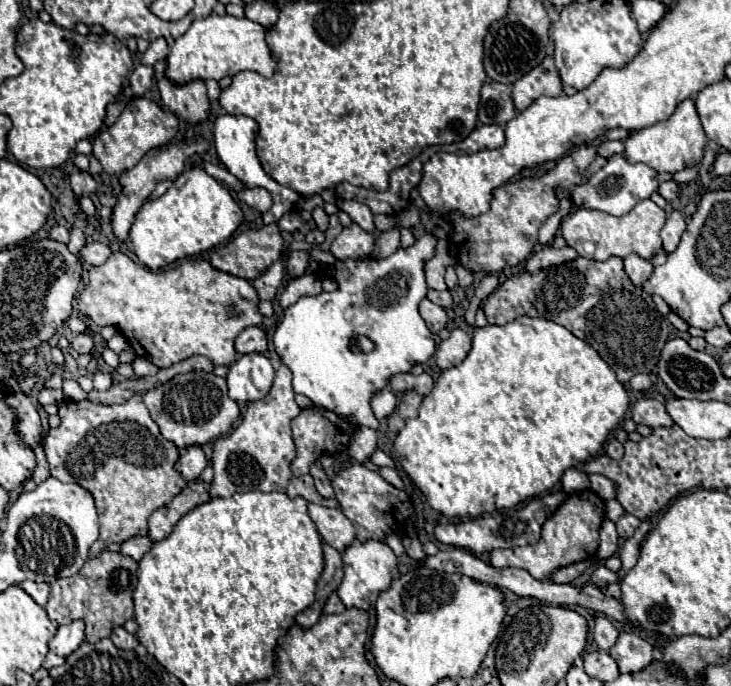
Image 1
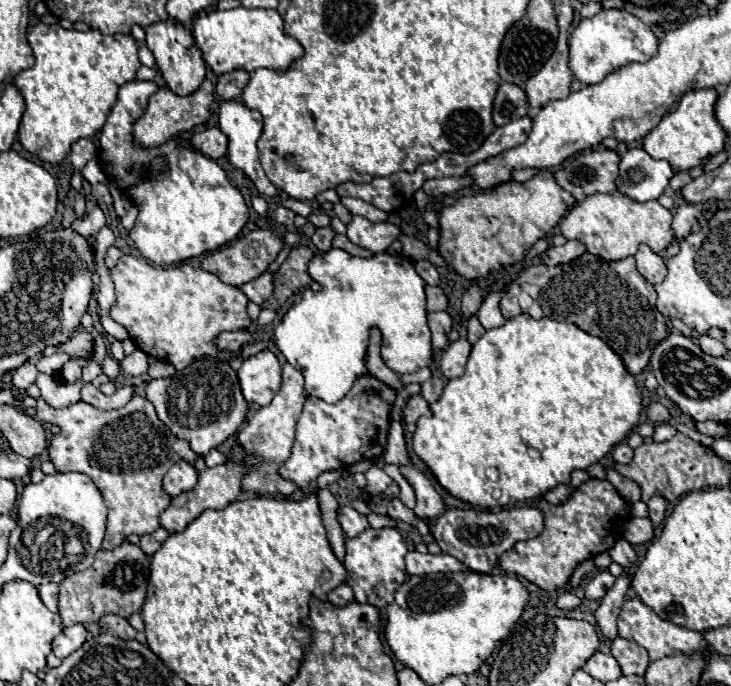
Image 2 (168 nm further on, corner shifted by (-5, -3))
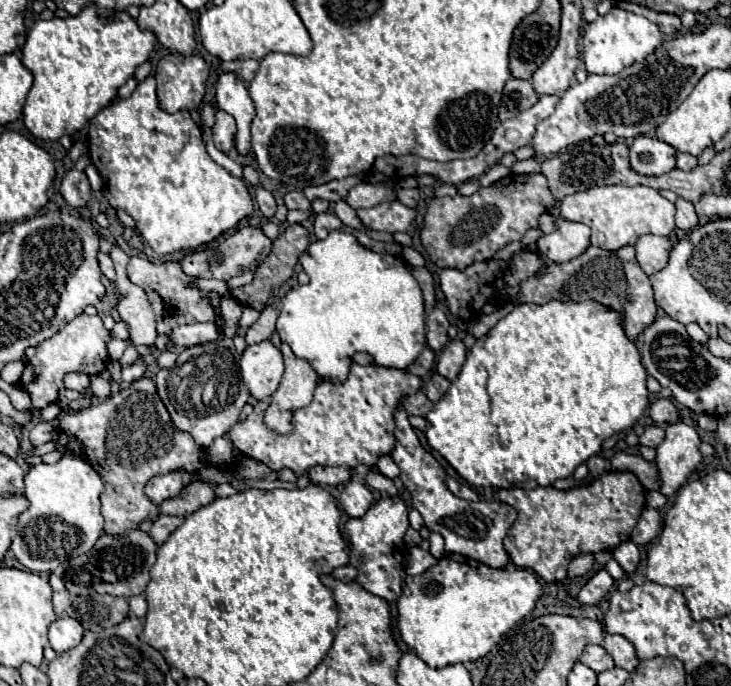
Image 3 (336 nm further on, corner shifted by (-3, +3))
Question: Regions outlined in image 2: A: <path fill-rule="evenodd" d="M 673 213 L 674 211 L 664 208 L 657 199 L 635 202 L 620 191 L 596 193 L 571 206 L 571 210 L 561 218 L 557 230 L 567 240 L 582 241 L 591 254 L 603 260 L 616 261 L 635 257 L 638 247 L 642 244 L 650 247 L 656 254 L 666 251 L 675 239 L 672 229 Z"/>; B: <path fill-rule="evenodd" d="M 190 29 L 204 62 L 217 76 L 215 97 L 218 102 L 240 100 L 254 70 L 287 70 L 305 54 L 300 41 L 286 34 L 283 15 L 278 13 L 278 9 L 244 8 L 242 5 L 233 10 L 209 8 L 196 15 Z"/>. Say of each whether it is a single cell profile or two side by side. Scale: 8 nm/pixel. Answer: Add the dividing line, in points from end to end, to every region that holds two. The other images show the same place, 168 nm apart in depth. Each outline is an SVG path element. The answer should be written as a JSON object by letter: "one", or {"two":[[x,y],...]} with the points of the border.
{"A":"one","B":{"two":[[249,73],[245,69],[234,69],[217,76]]}}

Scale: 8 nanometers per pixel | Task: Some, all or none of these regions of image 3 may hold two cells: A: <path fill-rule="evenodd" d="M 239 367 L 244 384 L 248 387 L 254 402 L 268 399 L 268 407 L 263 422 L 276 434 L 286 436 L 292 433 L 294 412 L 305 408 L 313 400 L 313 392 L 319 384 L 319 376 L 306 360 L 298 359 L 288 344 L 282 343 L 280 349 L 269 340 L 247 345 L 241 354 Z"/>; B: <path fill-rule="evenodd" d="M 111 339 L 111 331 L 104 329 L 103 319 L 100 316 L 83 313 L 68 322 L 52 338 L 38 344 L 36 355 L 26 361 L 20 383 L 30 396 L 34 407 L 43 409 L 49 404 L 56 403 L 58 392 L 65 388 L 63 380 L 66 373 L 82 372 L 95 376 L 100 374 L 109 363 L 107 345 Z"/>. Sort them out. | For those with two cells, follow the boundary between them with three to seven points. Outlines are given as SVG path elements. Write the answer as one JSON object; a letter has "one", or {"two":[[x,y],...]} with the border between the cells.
{"A":{"two":[[280,349],[279,352],[282,356],[284,367],[283,374],[269,399]]},"B":"one"}

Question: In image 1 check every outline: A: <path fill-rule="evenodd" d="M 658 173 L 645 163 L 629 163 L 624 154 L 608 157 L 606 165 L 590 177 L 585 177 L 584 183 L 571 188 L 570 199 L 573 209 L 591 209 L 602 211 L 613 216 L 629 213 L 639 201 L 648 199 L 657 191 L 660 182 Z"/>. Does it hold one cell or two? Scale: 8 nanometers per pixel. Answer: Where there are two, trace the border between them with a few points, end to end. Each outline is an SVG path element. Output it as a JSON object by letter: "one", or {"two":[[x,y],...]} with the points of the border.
{"A":"one"}

